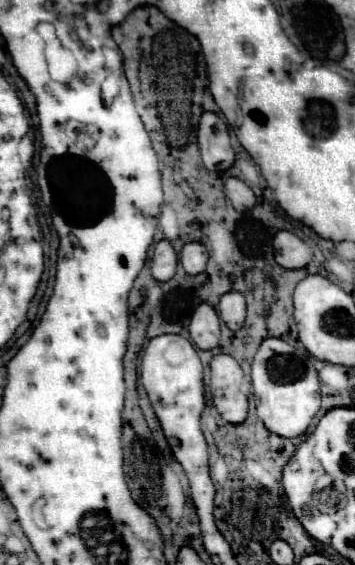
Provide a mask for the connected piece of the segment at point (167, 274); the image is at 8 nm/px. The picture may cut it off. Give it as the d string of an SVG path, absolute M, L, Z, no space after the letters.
M160 240L156 244L154 256L152 256L152 276L160 282L166 282L174 276L176 264L178 264L178 256L176 256L172 244L168 240Z

